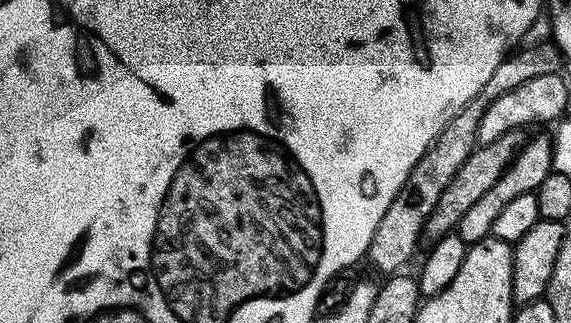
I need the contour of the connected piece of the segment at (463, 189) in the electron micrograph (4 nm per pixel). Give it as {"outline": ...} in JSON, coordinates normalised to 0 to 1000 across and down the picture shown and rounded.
{"outline":[[[900,402],[884,412],[876,433],[867,433],[862,446],[837,449],[802,523],[799,545],[793,545],[786,579],[774,594],[758,656],[748,672],[743,740],[760,752],[792,721],[802,703],[807,672],[814,669],[816,656],[821,656],[821,647],[828,644],[858,582],[863,582],[863,570],[877,551],[921,437],[923,421],[916,402]]]}

